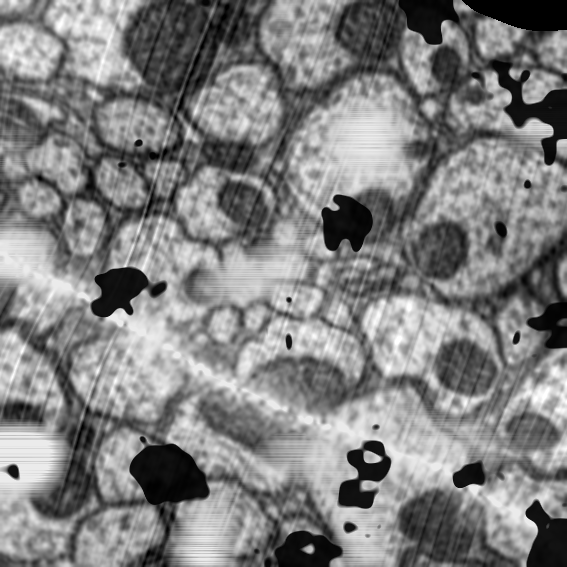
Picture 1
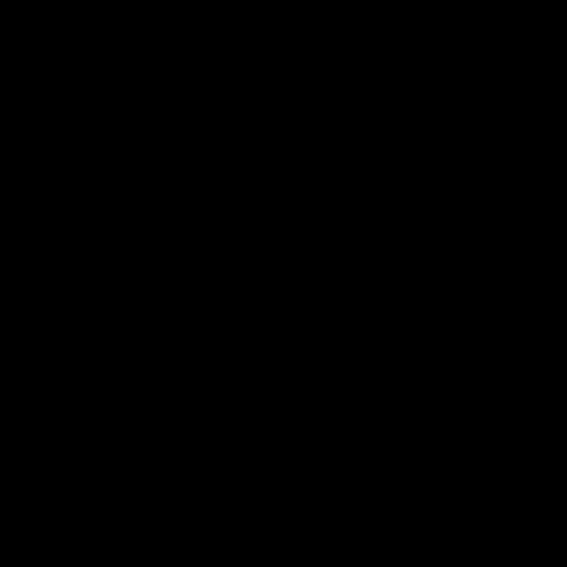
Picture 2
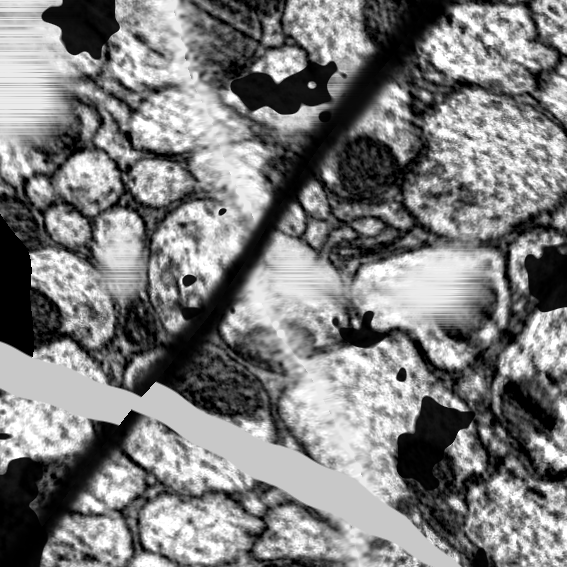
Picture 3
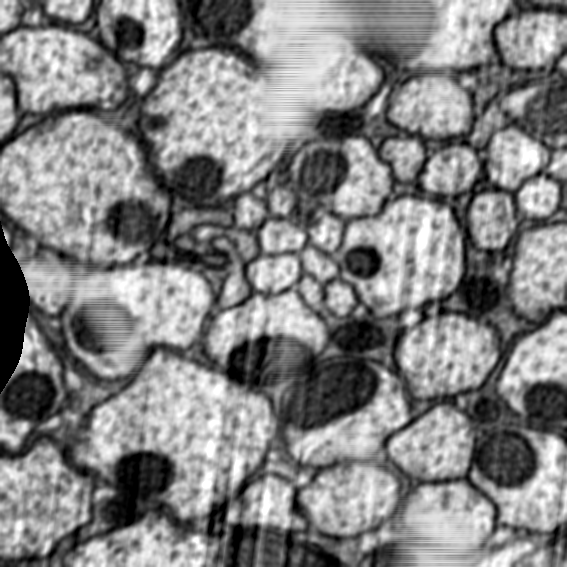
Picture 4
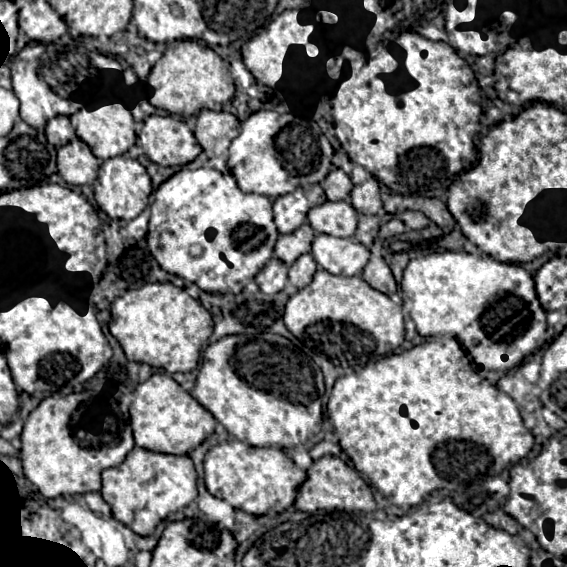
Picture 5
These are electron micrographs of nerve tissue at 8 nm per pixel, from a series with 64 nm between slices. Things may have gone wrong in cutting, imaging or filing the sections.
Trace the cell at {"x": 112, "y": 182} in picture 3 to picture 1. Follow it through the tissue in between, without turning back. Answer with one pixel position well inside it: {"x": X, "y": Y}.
{"x": 63, "y": 162}

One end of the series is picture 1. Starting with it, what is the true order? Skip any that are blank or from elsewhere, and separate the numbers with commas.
1, 4, 5, 3

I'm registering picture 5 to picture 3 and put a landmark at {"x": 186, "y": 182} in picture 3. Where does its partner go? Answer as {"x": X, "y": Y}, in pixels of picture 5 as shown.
{"x": 194, "y": 148}

